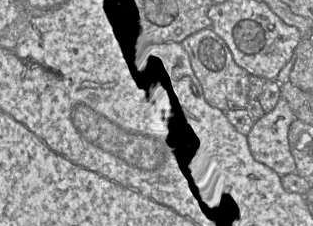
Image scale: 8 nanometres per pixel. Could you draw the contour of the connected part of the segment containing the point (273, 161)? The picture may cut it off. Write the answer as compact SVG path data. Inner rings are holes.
M280 97L274 109L255 121L246 135L252 157L279 176L296 172L288 142L288 131L295 119L288 102Z

